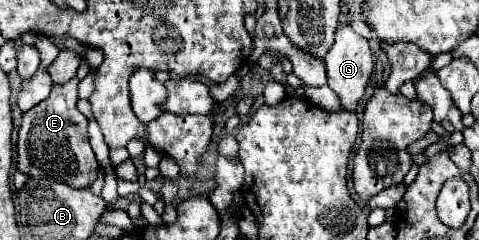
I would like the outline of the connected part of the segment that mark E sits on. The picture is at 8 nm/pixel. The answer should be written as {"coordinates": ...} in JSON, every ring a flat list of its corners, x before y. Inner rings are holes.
{"coordinates":[[76,77,66,84,54,84,50,96,22,116,16,142,20,172,34,178,50,176,72,188,88,188,94,182,94,176,98,176,98,160,88,142,88,120,76,108,78,84]]}

